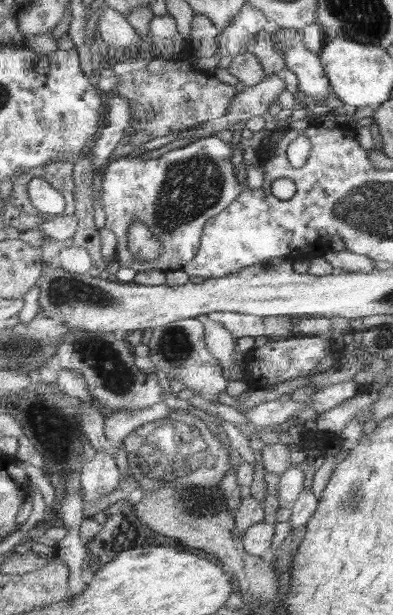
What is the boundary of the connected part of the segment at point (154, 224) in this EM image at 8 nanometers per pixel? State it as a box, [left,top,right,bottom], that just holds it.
[99,135,245,273]

